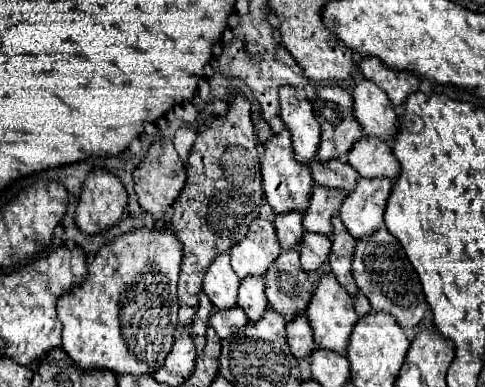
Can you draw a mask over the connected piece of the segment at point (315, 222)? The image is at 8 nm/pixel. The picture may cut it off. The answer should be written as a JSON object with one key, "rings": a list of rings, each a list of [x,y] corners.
{"rings":[[[313,186],[313,194],[309,200],[309,208],[303,212],[303,228],[309,232],[319,234],[331,234],[331,216],[339,210],[341,200],[347,196],[347,192],[341,192],[337,188],[325,188],[325,186]]]}

